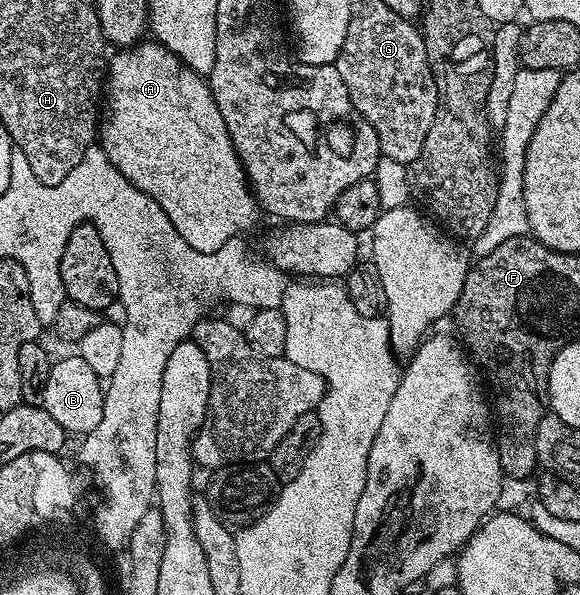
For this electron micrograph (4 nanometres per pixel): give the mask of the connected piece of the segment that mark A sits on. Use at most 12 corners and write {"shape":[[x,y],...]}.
{"shape":[[147,38],[97,144],[195,251],[261,217],[210,83]]}

